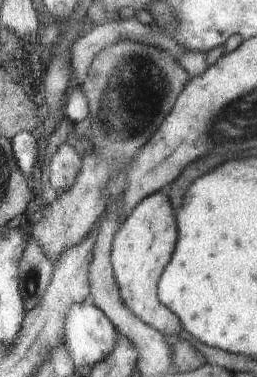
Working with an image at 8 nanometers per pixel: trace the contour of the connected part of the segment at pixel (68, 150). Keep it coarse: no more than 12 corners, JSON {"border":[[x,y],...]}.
{"border":[[68,142],[50,156],[57,196],[79,176],[82,157]]}

